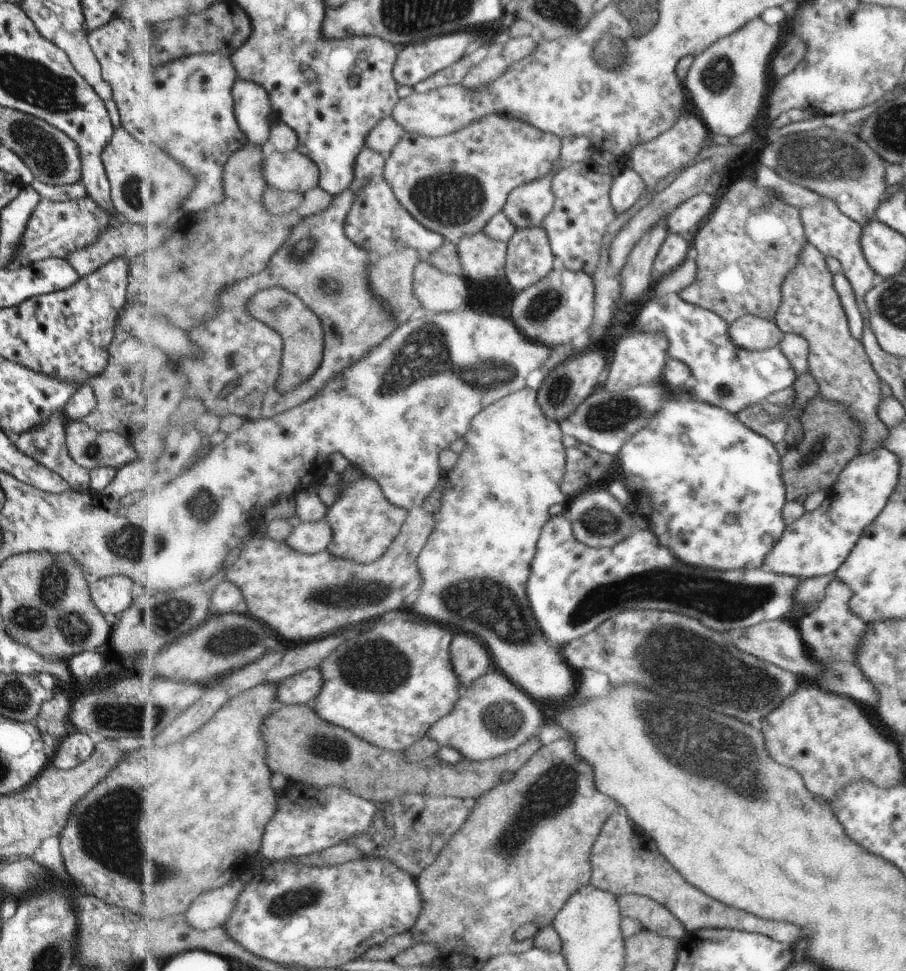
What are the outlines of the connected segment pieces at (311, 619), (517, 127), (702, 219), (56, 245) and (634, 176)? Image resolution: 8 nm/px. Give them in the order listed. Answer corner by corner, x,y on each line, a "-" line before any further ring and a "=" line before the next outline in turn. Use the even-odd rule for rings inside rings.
423,507
408,512
400,533
389,545
384,555
374,563
360,565
340,559
325,550
308,555
291,548
285,540
282,542
267,540
265,537
251,538
232,558
226,578
243,593
247,616
267,624
280,638
295,644
307,640
321,640
333,632
349,632
368,620
378,621
380,616
396,610
410,611
420,595
423,579
418,567
418,556
430,536
434,534
437,520
=
491,115
487,119
478,121
473,125
470,125
466,129
454,132
453,135
445,135
444,137
431,138
418,135
417,133
405,133
405,136
401,139
401,142
395,147
392,155
386,161
384,166
383,176
386,181
392,186
394,195
399,199
399,202
423,225
429,230
442,234
447,242
459,244
460,240
465,235
474,235
481,232
486,227
486,224
490,222
491,218
497,213
500,213
506,207
509,195
511,191
514,191
518,186
522,184
533,182
534,180
543,178
549,174
551,166
555,165
562,156
562,139
560,136
545,132
540,128
535,127
528,122
521,122
519,119
509,118
508,116
=
703,192
680,204
667,218
670,234
683,235
691,244
699,228
707,222
715,208
713,194
=
87,194
78,199
54,203
47,199
39,199
34,204
27,219
25,228
16,244
12,259
5,265
5,269
18,269
38,260
59,257
65,259
68,254
93,244
98,236
113,227
119,227
126,220
115,209
104,211
=
629,167
616,172
610,192
614,212
630,212
647,192
647,183
638,172

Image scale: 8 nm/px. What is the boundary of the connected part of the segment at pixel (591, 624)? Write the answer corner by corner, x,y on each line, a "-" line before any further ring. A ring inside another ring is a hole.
553,516
543,528
527,583
535,620
550,643
570,646
623,609
673,610
697,616
709,628
724,633
765,621
792,620
793,593
800,578
764,568
699,572
679,564
667,548
659,546
657,536
643,528
637,528
635,544
625,540
614,544
615,548
595,548
580,541
571,524
567,516
-
627,552
637,552
637,558
627,558

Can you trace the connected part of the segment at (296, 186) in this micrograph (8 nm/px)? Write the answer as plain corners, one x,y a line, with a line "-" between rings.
269,141
262,146
262,151
262,171
269,186
302,196
320,186
320,168
298,149
283,154

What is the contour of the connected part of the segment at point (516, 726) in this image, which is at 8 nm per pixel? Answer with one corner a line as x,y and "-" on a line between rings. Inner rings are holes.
493,670
471,682
454,709
431,727
429,736
441,747
451,747
472,761
486,761
504,755
538,737
543,730
543,712
535,700
525,694
505,674

